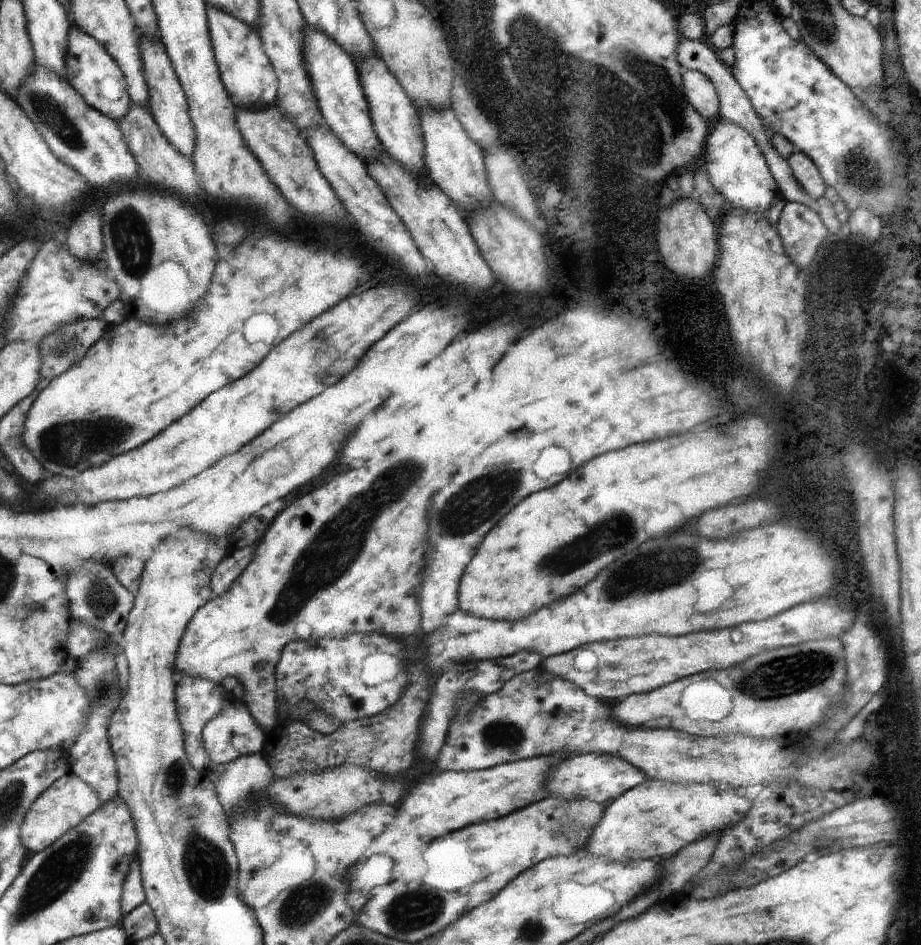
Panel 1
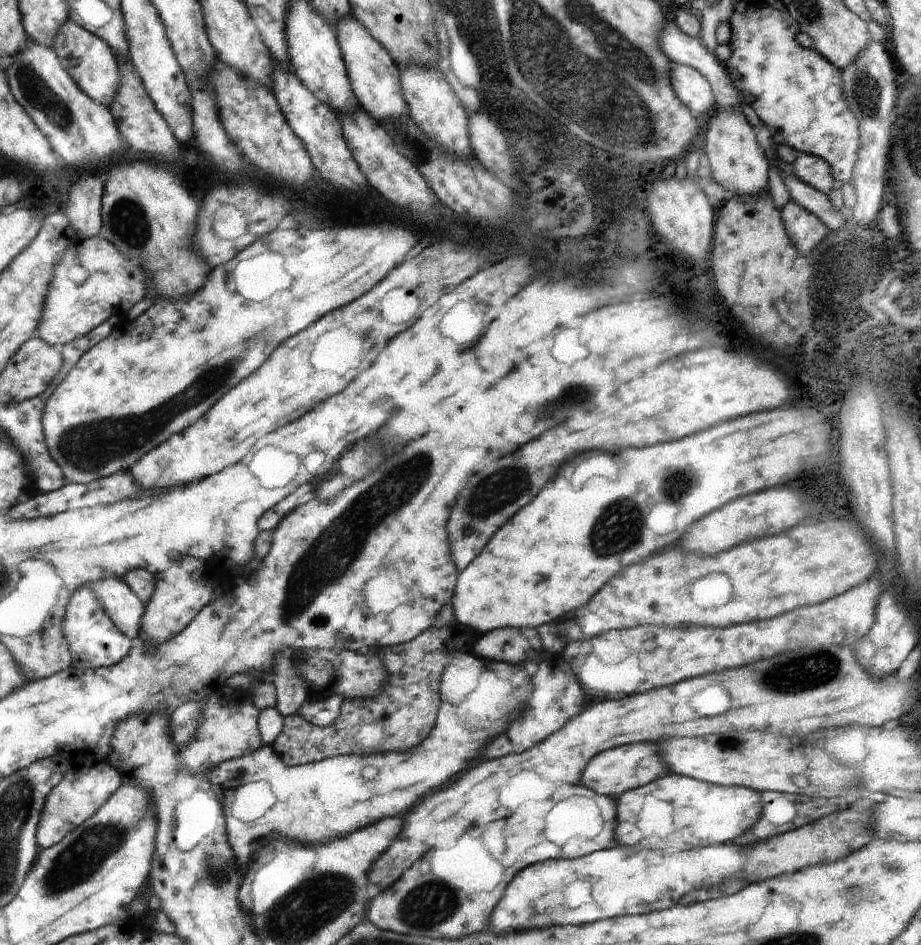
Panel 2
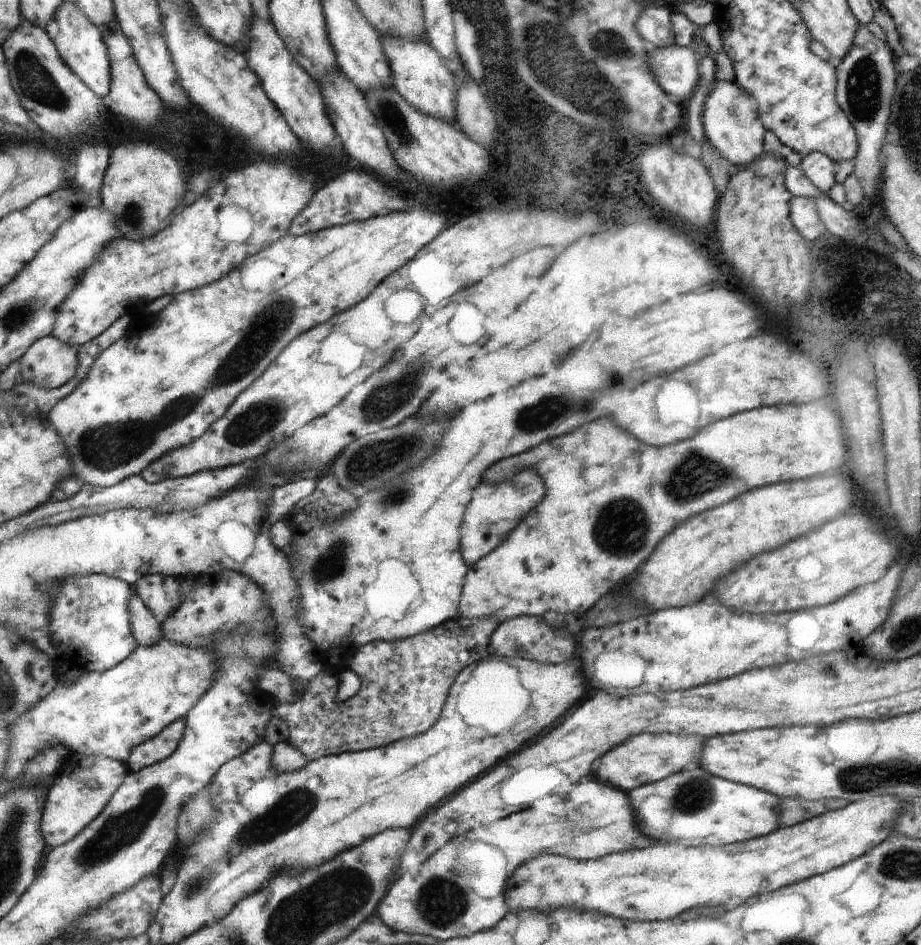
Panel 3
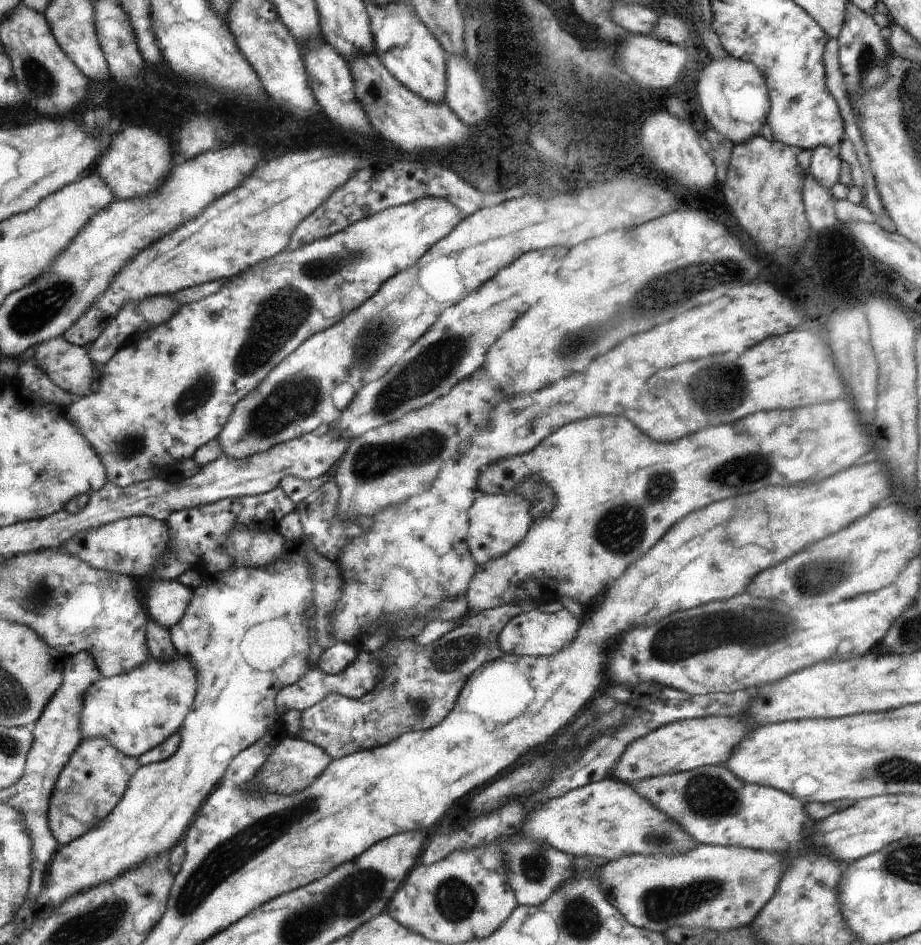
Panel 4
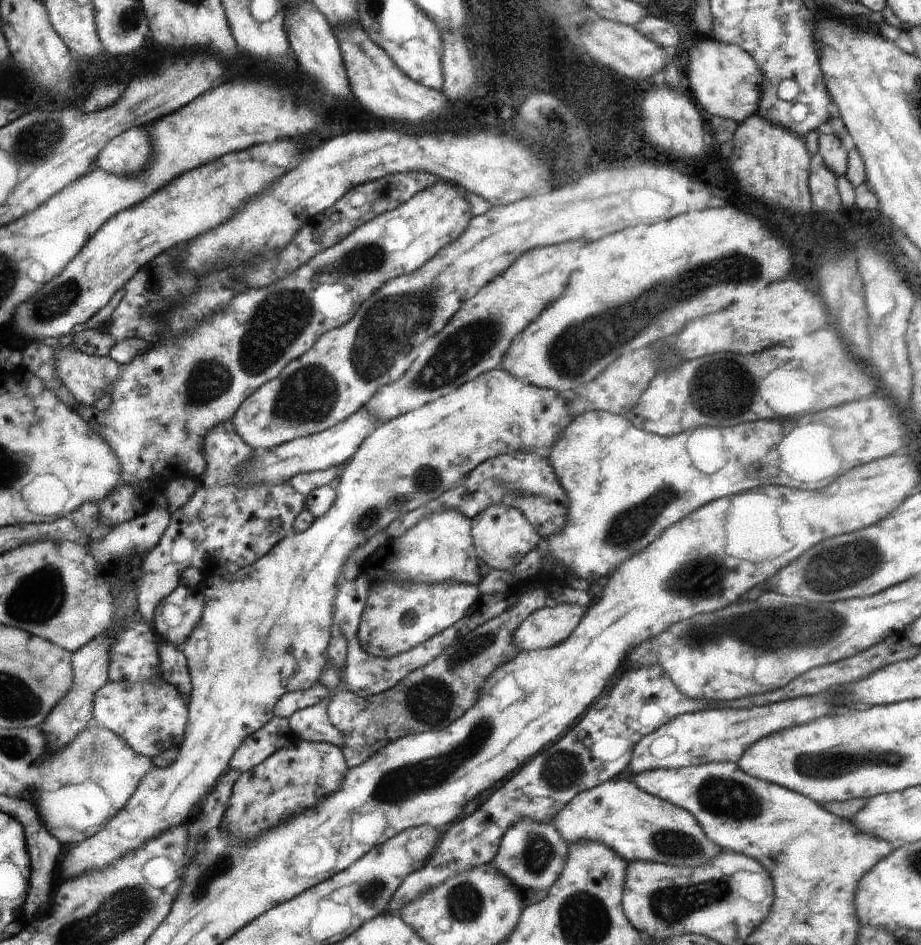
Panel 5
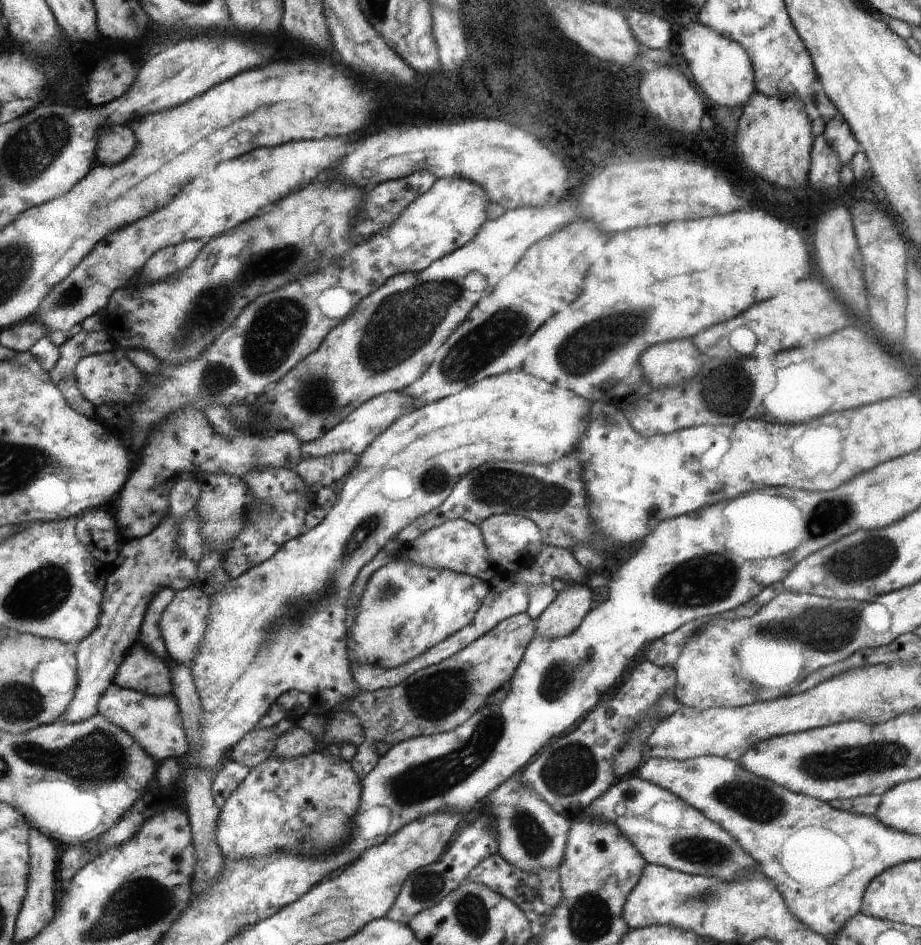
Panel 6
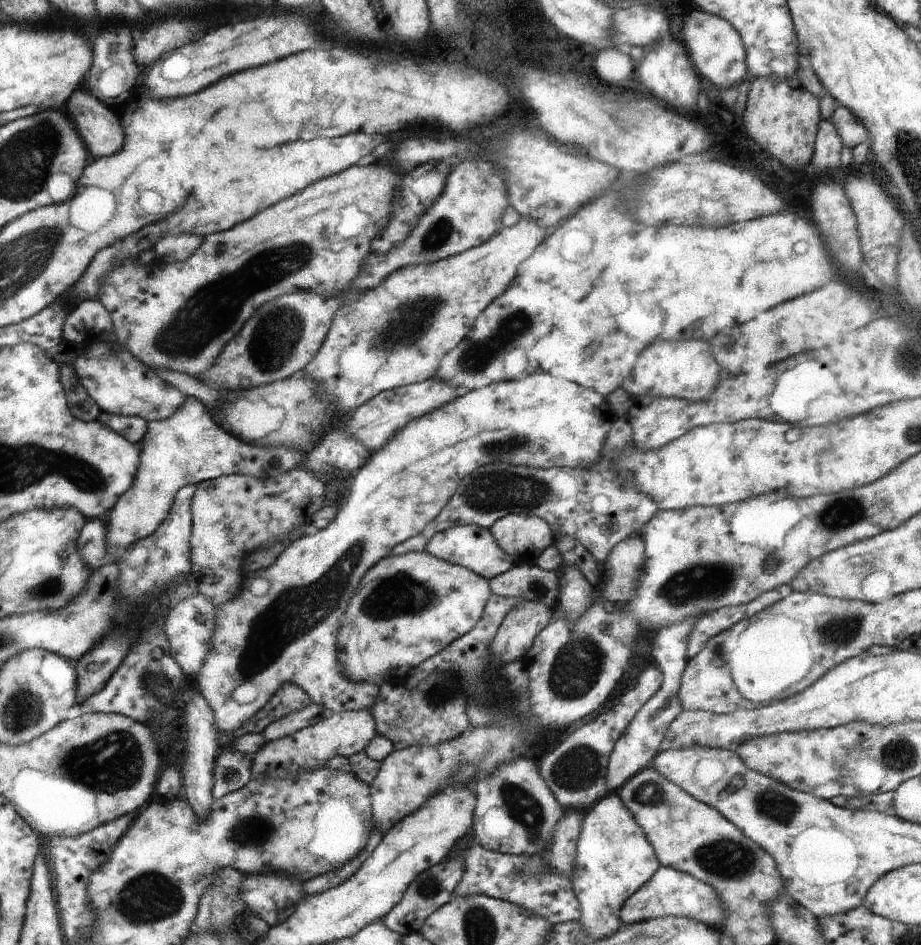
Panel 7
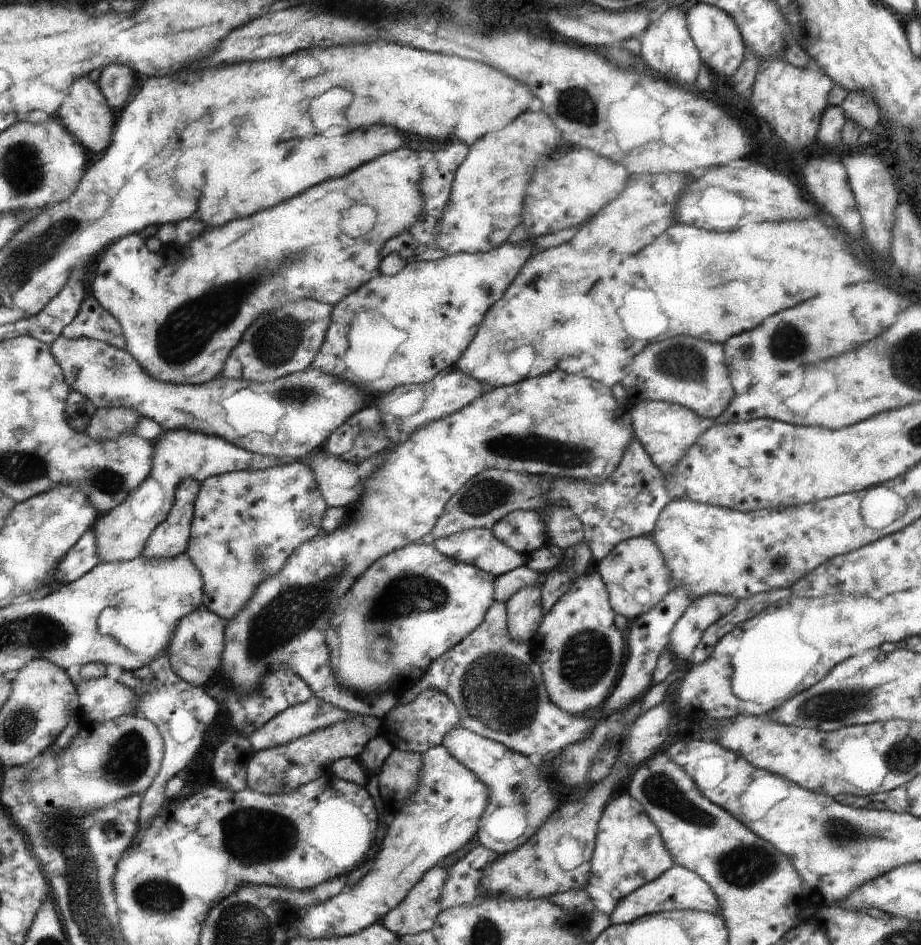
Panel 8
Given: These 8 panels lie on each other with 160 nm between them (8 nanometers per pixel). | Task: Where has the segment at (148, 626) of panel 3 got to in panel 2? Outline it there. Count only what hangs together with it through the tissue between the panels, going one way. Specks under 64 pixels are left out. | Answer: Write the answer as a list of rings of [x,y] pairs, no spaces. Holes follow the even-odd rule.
[[[104,579],[90,585],[105,605],[105,611],[109,613],[110,620],[113,620],[113,623],[130,640],[134,641],[140,637],[145,604],[137,598],[124,580]]]

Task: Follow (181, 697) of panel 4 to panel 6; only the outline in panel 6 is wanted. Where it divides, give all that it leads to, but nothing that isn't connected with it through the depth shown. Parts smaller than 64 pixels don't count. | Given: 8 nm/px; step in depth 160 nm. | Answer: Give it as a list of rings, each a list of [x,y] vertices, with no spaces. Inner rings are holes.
[[[112,686],[102,695],[98,709],[98,713],[101,712],[108,720],[126,729],[126,732],[129,732],[130,736],[133,736],[133,739],[154,757],[154,760],[158,760],[160,770],[157,772],[157,781],[161,786],[172,789],[172,782],[180,778],[182,768],[180,760],[190,750],[188,733],[183,724],[184,716],[172,693],[150,695],[134,689]]]

